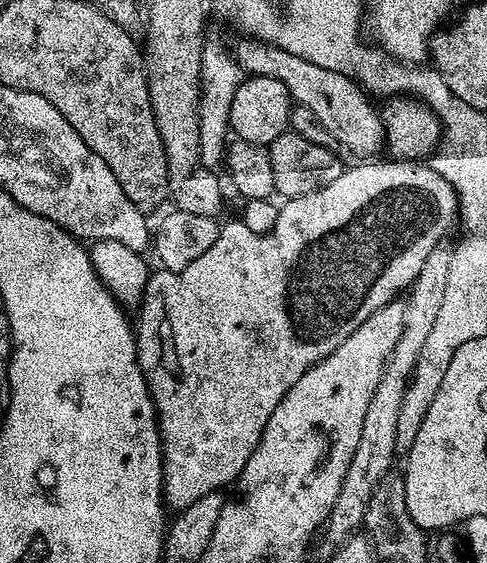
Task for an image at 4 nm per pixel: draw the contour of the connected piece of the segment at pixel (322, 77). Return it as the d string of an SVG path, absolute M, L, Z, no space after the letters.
M241 38L235 59L242 73L283 82L294 105L311 110L311 114L327 126L327 134L351 155L357 156L353 158L373 158L377 151L385 148L385 123L381 121L380 111L376 107L373 109L374 101L353 77L335 70L323 70L323 66L315 66L315 62L307 62L307 58L298 58L295 54L287 54L287 50L252 38Z

